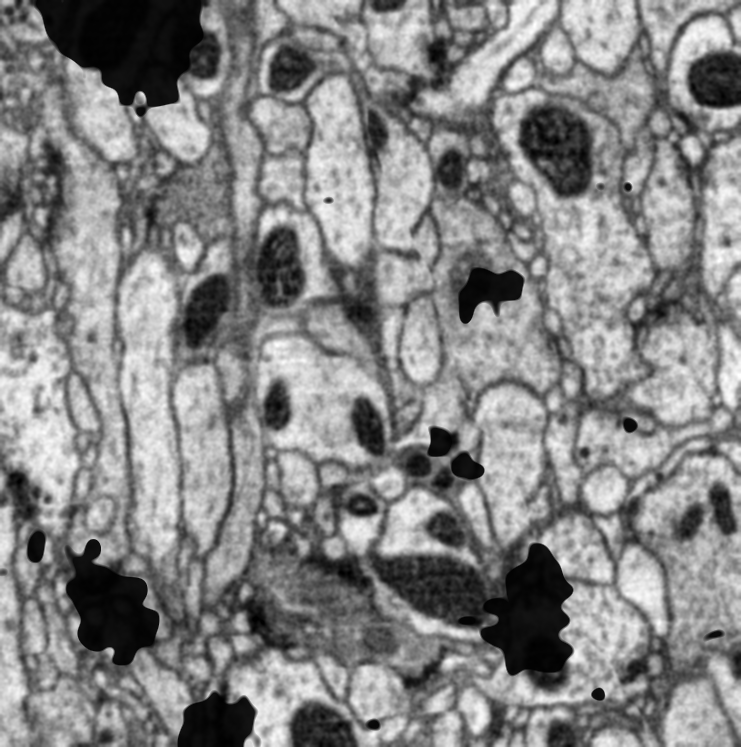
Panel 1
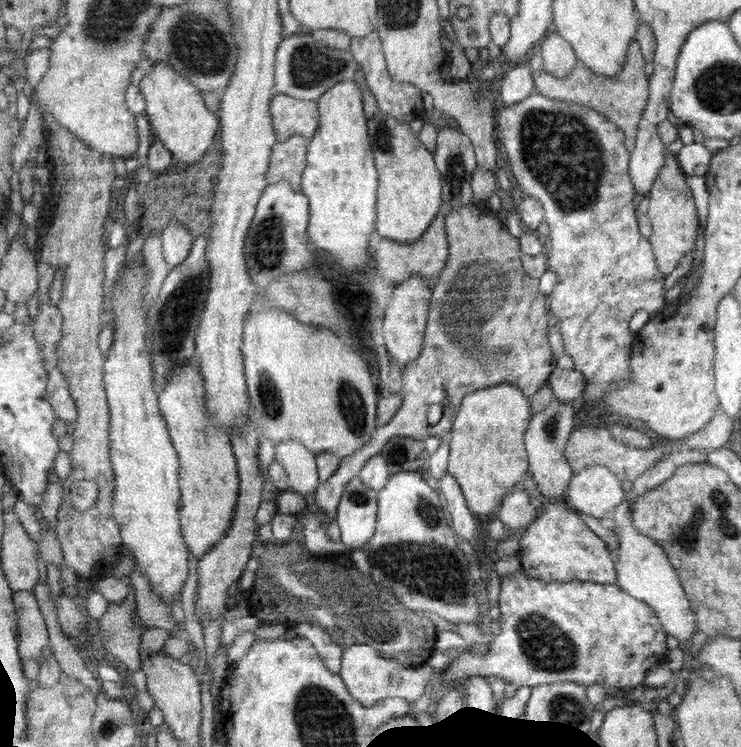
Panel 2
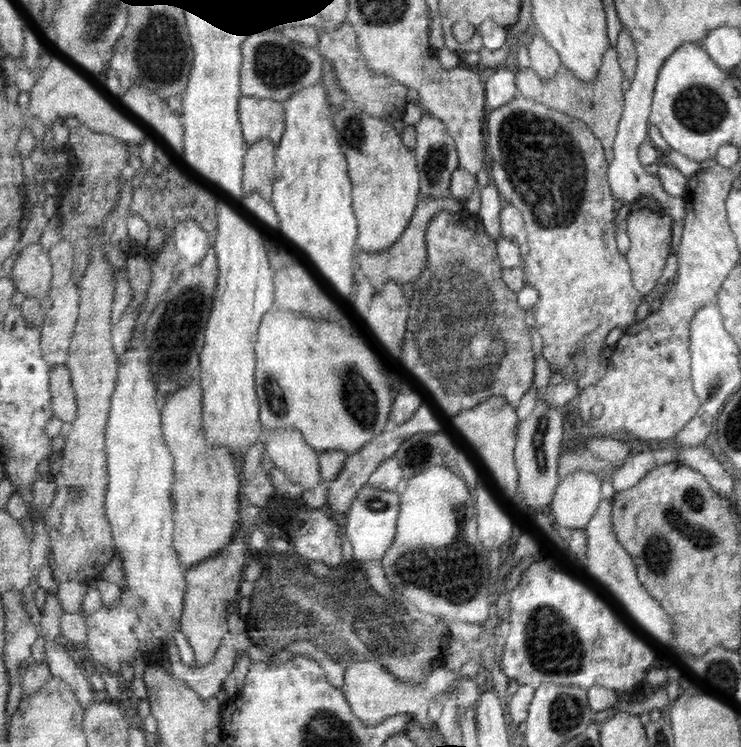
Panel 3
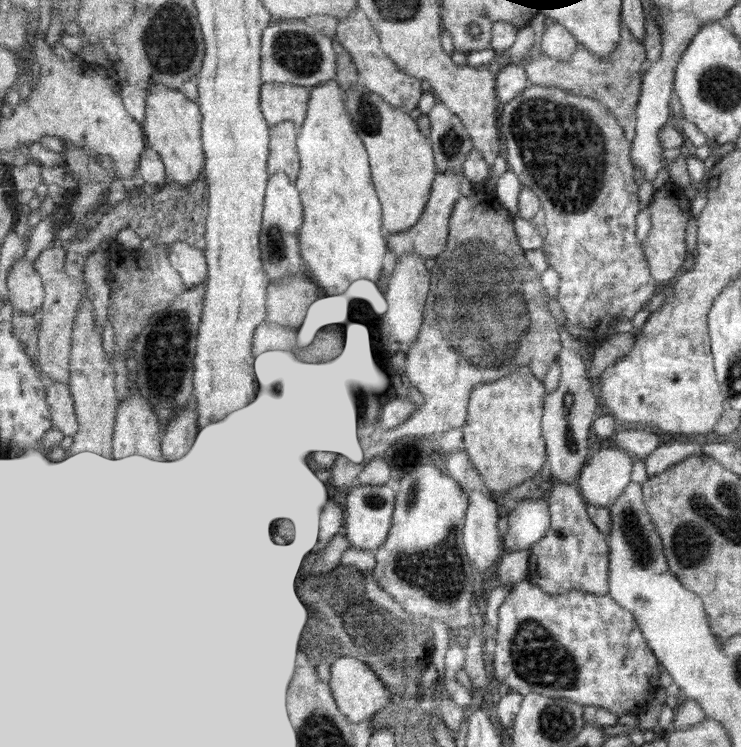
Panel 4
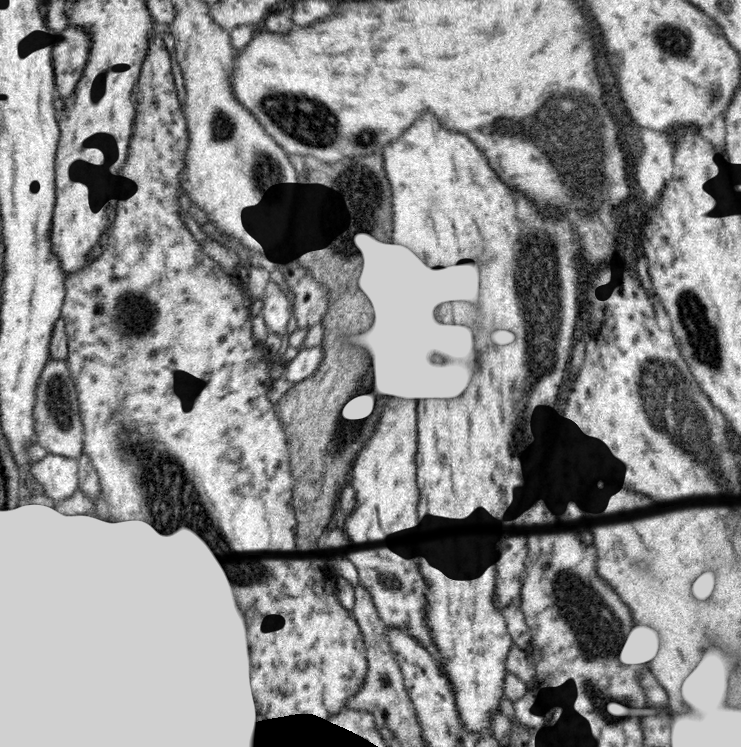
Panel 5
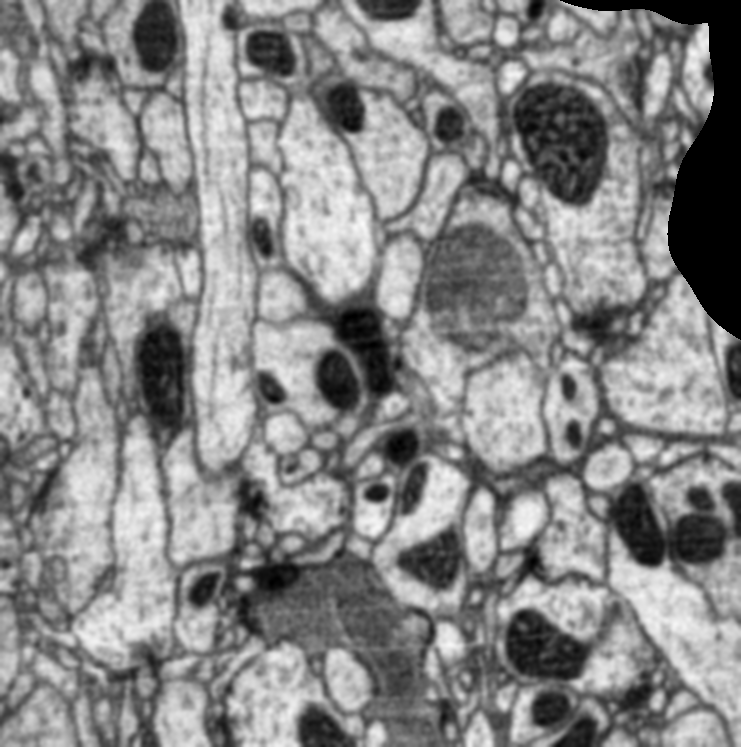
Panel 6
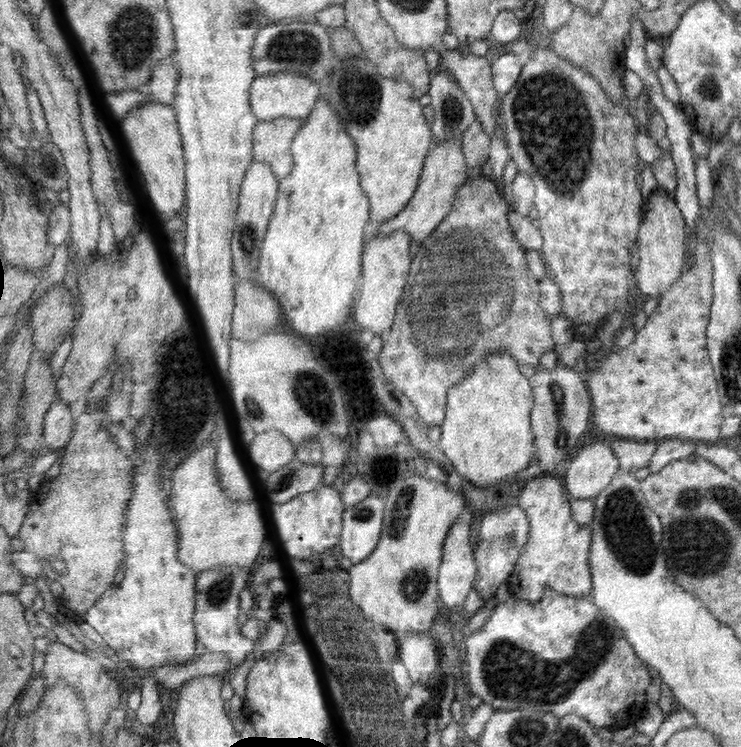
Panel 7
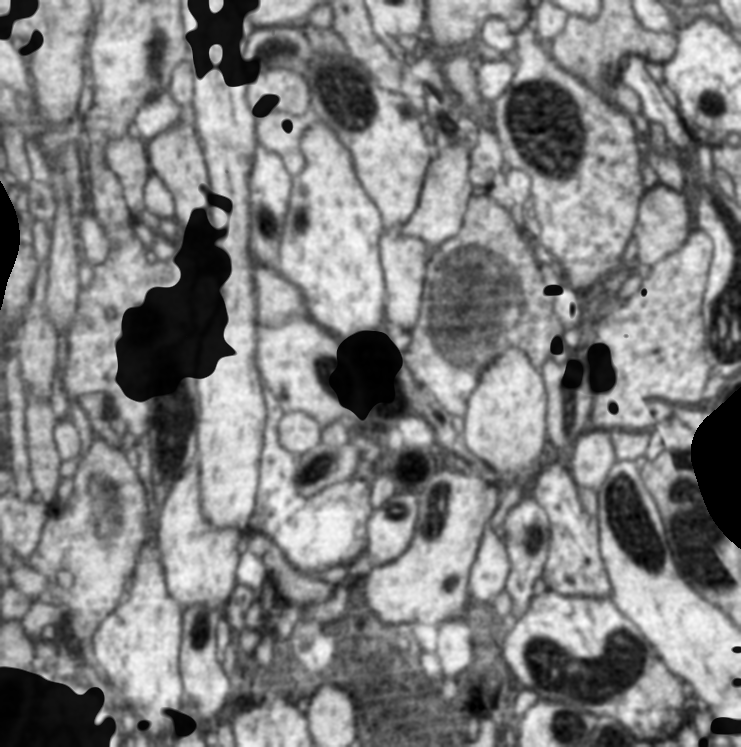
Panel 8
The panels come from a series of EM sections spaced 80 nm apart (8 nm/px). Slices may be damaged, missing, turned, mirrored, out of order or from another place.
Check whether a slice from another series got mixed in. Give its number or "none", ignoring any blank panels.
5

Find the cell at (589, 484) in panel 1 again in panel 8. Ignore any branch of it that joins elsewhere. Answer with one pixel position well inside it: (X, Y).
(590, 460)

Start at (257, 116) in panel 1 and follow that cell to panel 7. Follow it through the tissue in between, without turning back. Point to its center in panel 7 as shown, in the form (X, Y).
(277, 96)

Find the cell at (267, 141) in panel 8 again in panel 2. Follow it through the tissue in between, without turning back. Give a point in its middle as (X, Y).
(289, 159)

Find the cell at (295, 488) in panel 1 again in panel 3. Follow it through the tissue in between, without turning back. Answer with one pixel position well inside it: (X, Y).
(287, 448)

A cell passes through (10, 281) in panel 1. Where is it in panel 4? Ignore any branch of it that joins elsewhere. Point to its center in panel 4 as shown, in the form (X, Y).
(27, 291)

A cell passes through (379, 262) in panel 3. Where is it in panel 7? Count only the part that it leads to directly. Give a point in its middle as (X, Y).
(444, 174)

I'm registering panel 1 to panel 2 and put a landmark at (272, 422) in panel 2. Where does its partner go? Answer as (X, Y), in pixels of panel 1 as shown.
(274, 429)

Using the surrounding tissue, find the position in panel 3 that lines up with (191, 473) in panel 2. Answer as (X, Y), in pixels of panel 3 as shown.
(186, 473)

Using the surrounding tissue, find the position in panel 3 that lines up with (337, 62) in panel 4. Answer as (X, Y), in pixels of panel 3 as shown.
(319, 71)

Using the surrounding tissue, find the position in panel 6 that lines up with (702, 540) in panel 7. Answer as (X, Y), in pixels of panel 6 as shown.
(711, 534)

